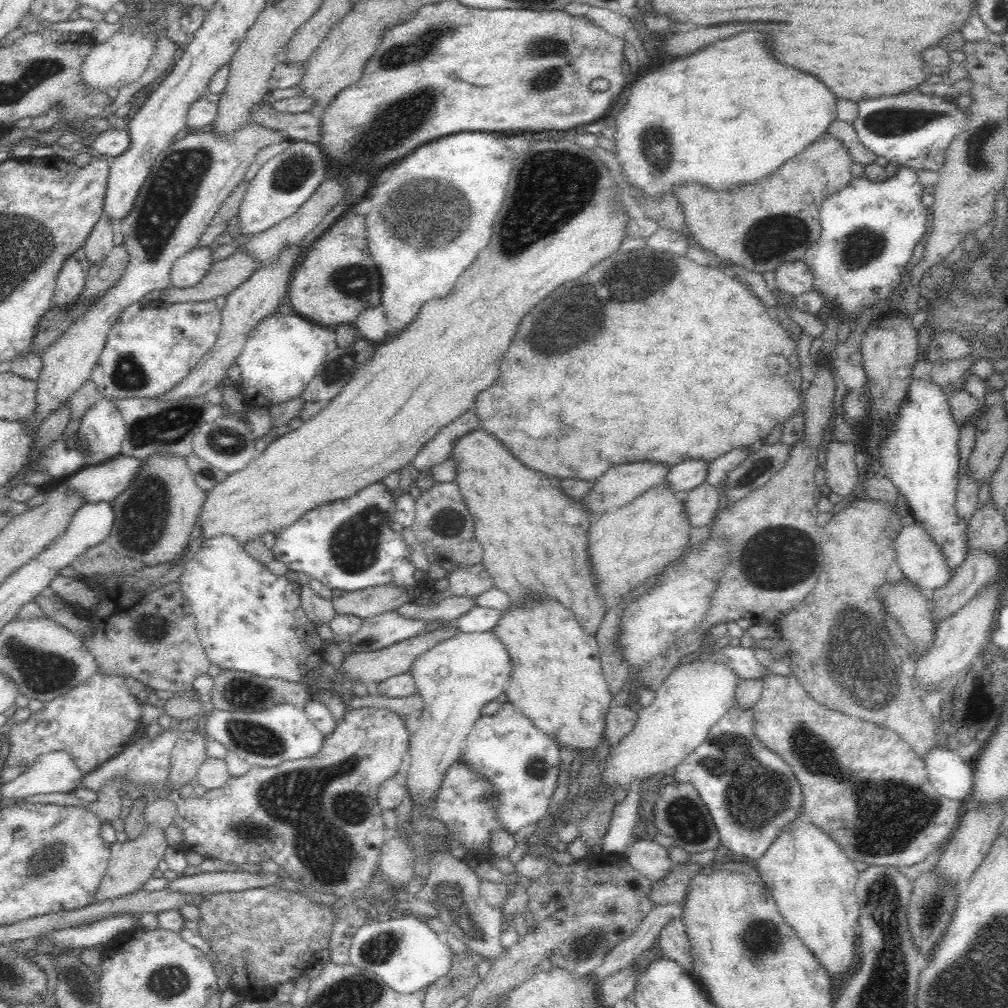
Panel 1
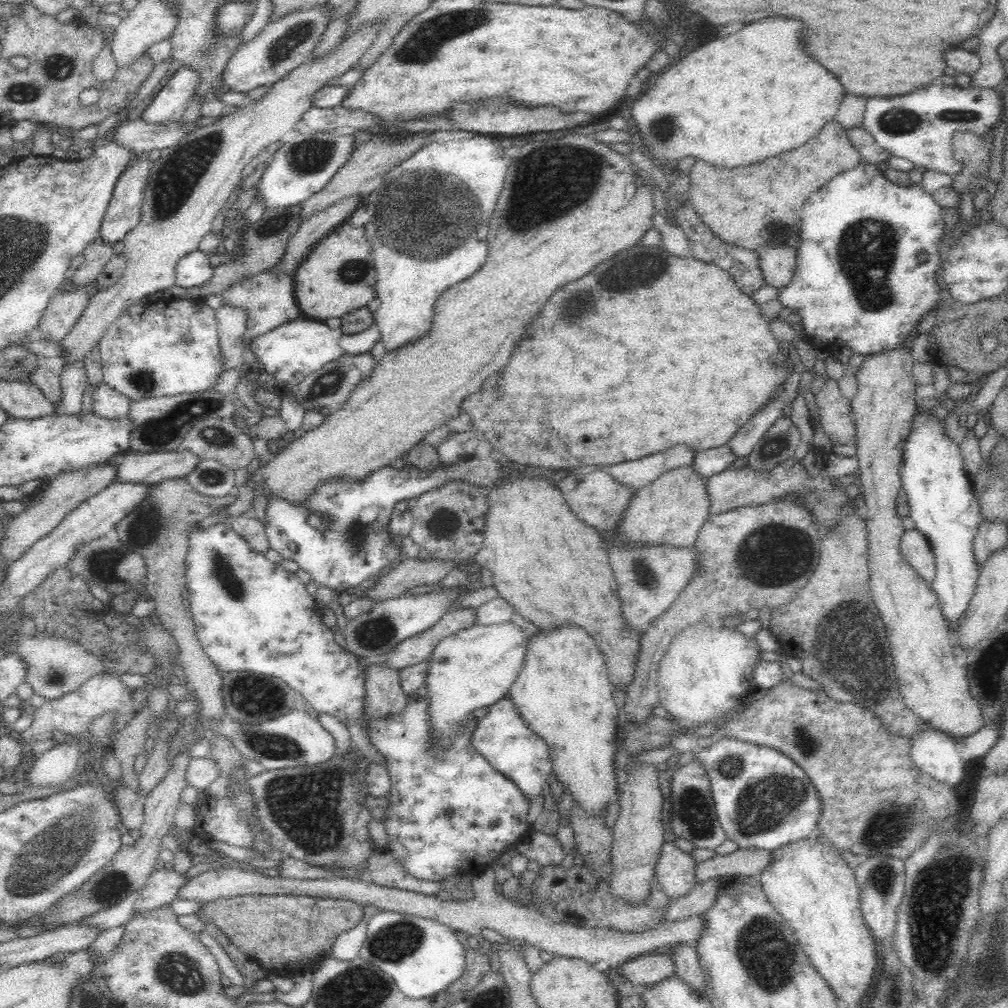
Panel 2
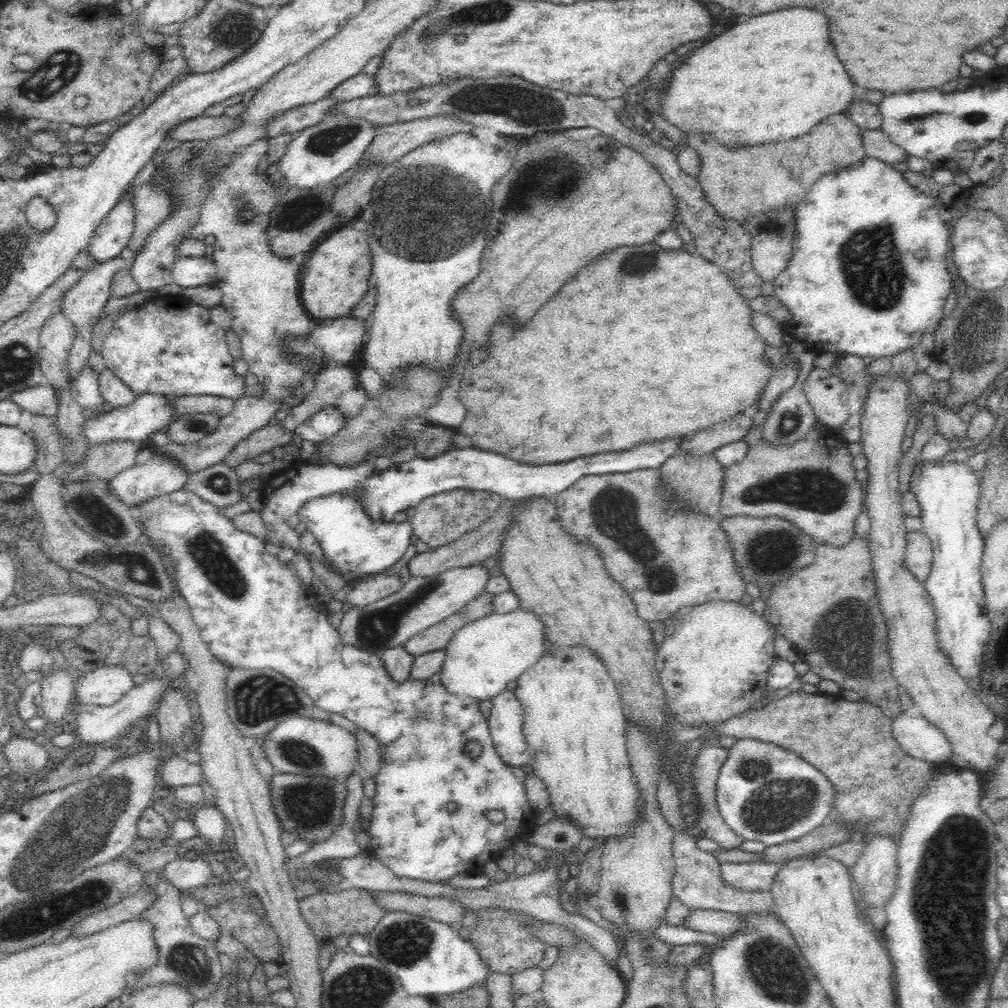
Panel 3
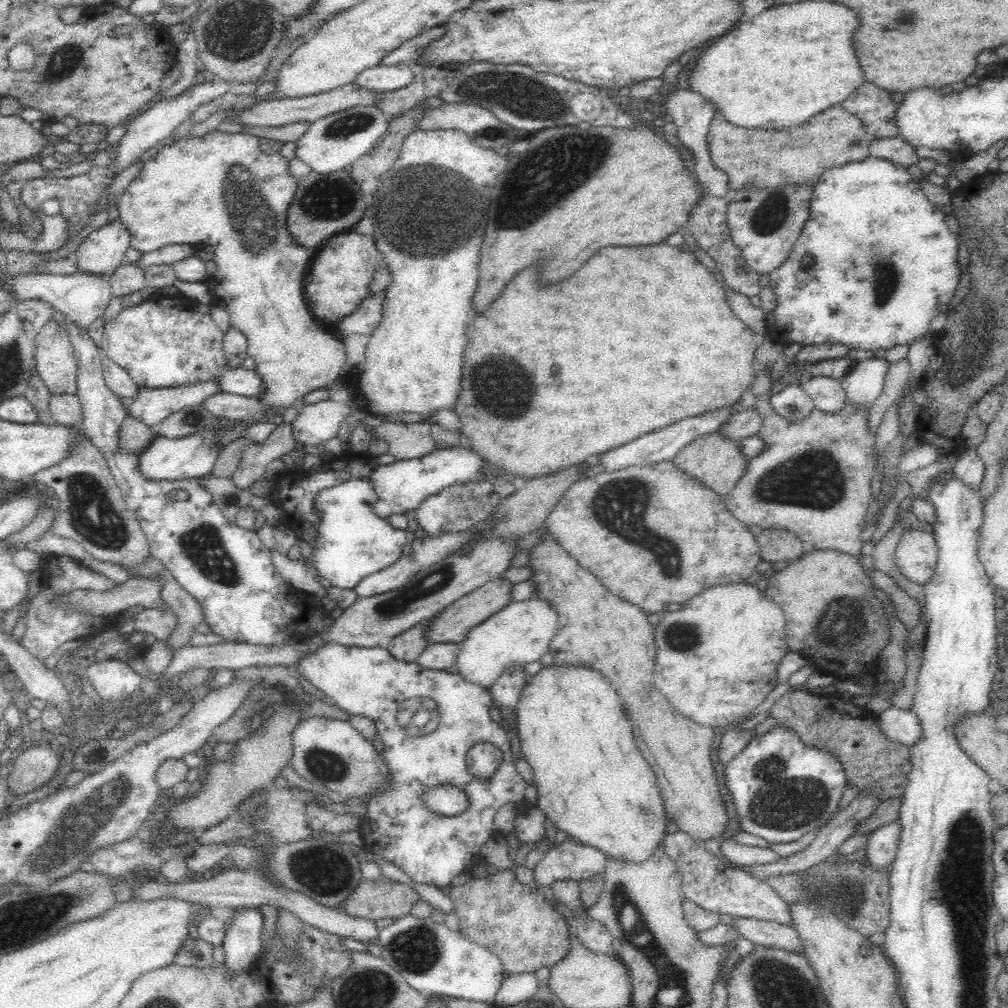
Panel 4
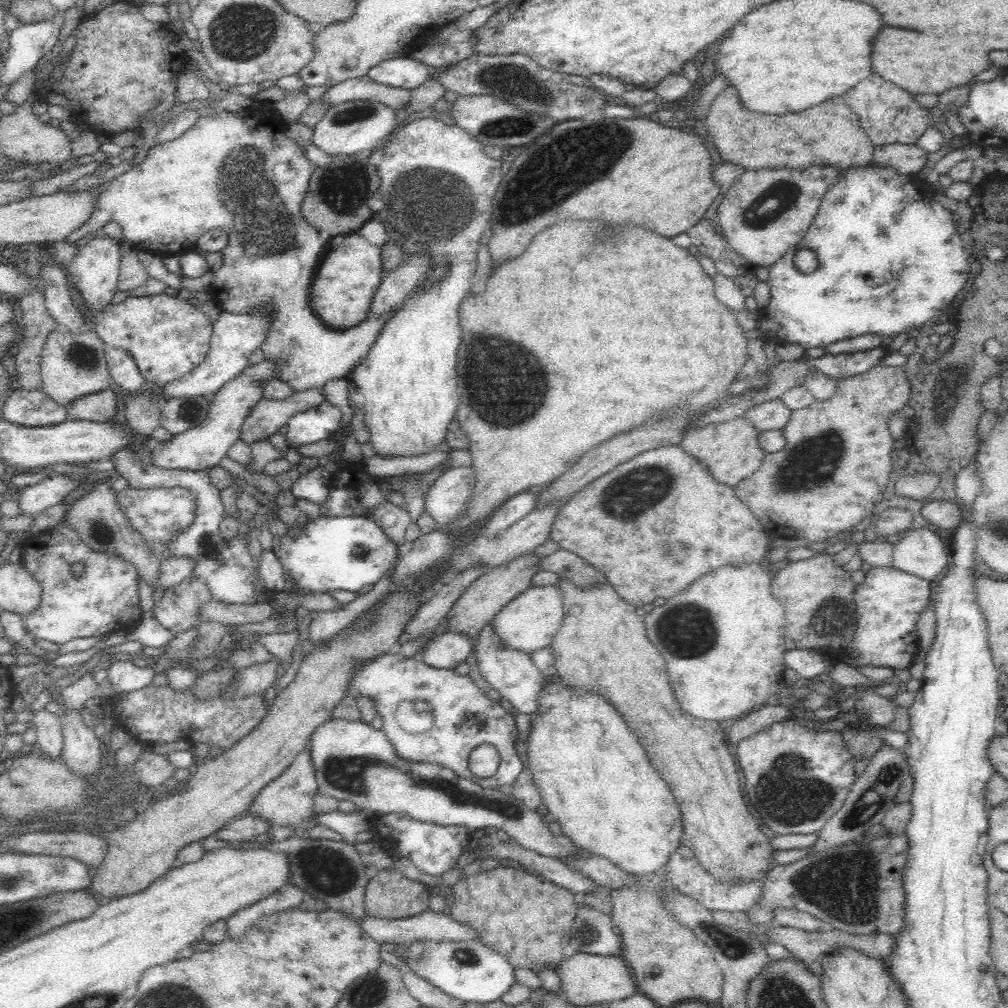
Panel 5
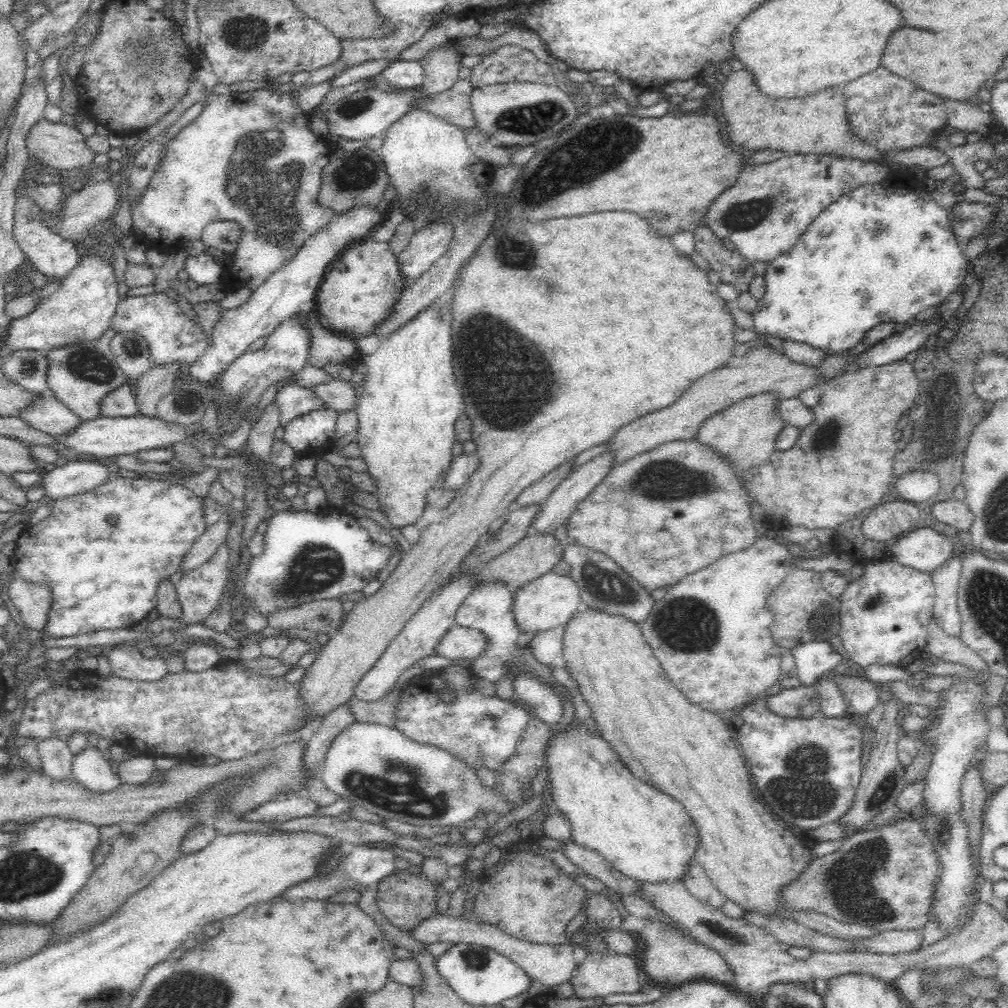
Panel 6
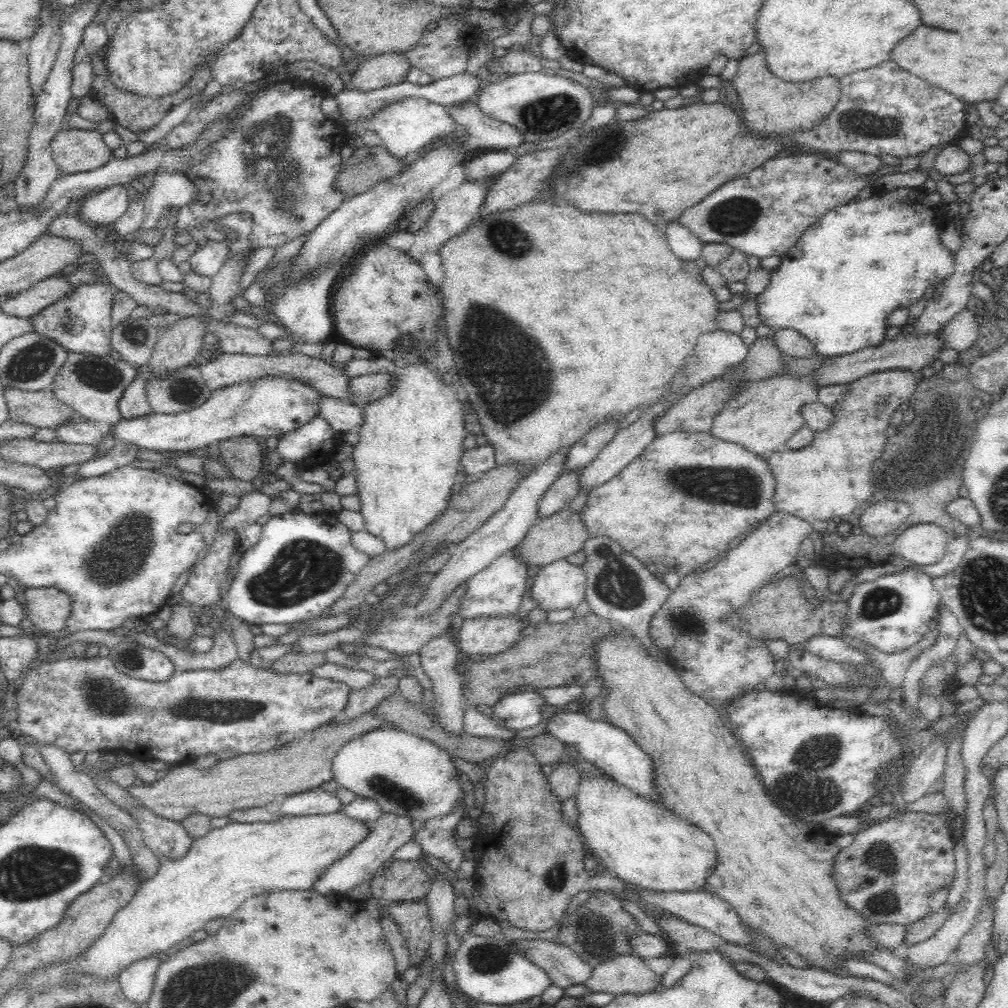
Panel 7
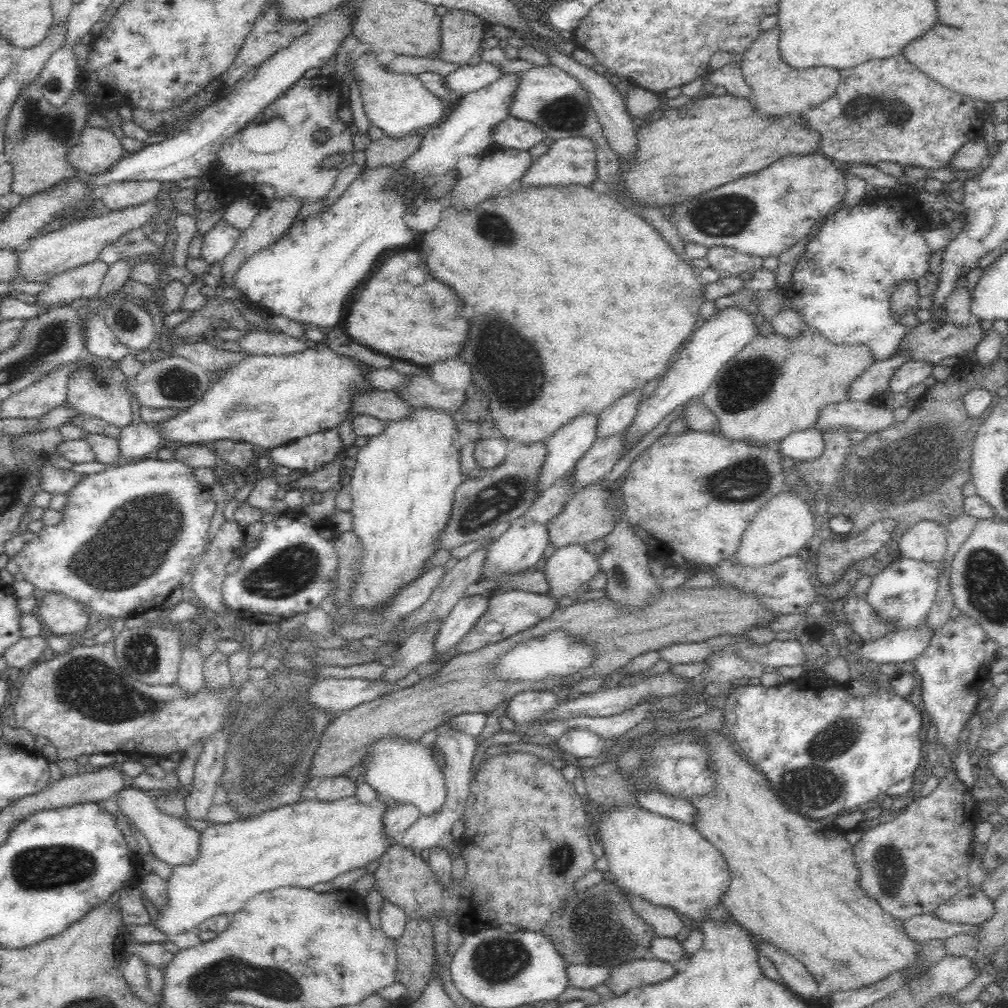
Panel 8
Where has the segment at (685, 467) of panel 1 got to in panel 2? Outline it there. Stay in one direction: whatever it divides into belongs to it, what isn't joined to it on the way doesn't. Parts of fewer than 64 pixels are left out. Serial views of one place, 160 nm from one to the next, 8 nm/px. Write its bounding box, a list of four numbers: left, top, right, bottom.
[691,444,736,479]

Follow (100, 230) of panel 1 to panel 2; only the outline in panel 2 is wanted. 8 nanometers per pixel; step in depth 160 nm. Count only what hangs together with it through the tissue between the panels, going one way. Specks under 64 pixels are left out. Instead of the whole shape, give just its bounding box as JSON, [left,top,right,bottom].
[68,238,115,288]

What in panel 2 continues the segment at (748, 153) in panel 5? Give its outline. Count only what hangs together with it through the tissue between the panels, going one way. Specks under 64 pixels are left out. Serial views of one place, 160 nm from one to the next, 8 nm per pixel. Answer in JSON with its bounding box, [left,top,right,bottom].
[687,120,860,253]

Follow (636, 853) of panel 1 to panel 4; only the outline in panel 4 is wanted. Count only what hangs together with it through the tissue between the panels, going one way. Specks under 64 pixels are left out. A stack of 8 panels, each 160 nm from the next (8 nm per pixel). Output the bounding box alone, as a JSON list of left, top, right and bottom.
[664,832,791,925]

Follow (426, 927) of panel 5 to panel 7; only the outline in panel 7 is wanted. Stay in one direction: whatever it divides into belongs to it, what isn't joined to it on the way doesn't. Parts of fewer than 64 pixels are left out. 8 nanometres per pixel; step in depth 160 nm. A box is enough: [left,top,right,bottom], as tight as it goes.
[516,940,593,989]

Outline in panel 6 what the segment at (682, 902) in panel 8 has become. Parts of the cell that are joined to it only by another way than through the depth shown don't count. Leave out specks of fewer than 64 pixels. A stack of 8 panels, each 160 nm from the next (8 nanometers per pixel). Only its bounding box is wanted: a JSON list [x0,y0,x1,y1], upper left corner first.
[545,721,700,883]

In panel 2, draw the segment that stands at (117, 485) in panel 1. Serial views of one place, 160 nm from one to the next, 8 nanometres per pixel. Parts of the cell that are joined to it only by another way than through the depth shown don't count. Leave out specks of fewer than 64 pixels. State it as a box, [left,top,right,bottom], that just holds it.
[114,450,200,484]

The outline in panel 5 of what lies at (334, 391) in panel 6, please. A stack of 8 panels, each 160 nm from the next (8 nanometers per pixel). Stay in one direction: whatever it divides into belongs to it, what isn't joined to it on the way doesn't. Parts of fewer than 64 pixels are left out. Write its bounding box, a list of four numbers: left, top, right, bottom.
[240,388,326,445]

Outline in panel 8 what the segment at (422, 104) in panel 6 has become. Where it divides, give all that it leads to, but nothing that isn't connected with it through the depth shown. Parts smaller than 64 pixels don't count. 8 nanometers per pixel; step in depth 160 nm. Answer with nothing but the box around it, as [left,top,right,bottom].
[493,116,545,150]

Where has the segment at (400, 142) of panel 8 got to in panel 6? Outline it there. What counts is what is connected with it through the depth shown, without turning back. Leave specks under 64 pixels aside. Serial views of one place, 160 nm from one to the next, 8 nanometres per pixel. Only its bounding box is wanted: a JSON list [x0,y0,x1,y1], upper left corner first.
[317,145,390,215]

